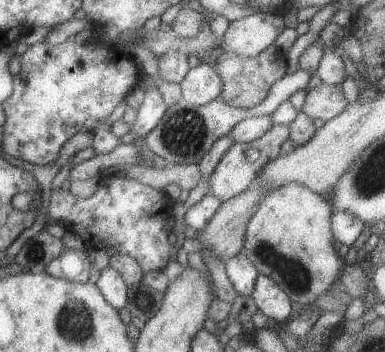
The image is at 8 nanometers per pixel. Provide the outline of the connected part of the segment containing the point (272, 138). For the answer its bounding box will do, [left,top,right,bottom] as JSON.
[208,125,288,201]

